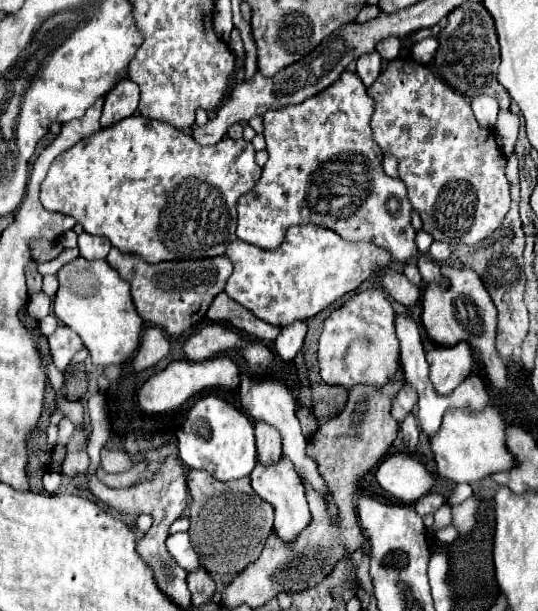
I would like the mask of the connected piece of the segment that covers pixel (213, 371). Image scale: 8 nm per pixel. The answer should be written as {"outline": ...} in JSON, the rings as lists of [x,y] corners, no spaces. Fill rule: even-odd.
{"outline":[[[212,357],[206,361],[172,361],[164,371],[152,375],[142,385],[142,389],[138,391],[138,403],[148,413],[166,413],[178,409],[192,395],[204,389],[224,389],[228,393],[234,393],[238,385],[240,385],[238,365],[228,357]]]}

